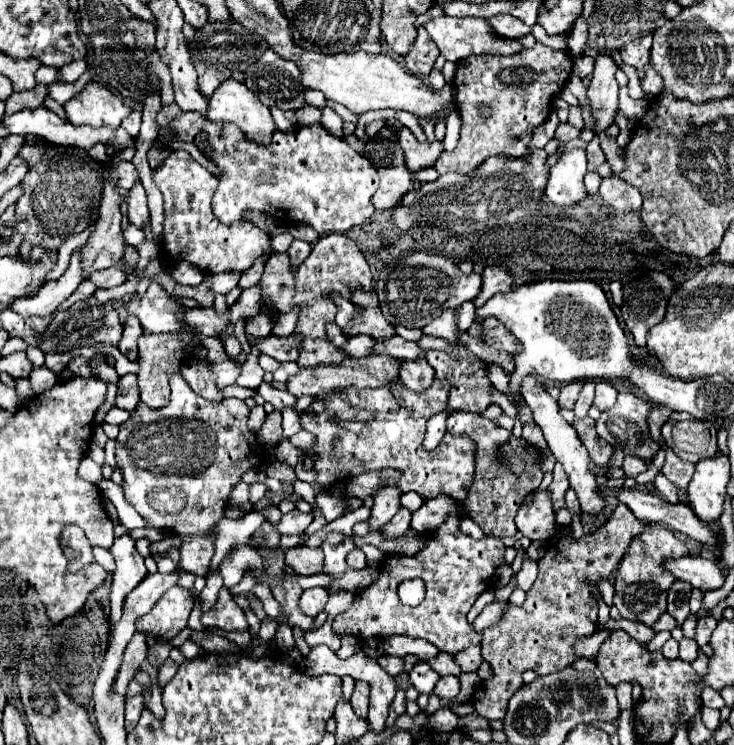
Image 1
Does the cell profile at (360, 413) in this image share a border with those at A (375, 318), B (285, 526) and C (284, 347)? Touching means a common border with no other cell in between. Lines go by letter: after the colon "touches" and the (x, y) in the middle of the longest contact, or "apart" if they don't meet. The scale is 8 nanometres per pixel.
A: apart
B: apart
C: apart

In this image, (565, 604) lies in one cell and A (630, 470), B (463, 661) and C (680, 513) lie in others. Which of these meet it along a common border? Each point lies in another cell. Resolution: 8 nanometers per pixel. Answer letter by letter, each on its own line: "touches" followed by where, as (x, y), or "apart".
A: apart
B: touches (480, 652)
C: touches (632, 512)

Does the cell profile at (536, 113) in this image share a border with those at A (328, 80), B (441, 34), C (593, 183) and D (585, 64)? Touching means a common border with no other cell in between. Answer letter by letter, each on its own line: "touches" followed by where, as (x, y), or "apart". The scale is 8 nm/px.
A: touches (453, 96)
B: touches (490, 54)
C: apart
D: touches (572, 66)

